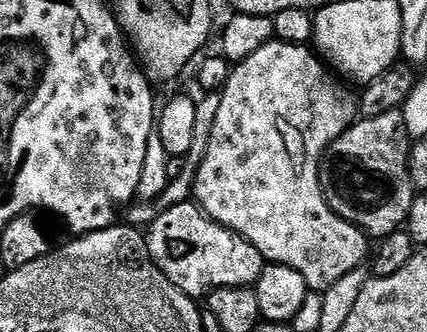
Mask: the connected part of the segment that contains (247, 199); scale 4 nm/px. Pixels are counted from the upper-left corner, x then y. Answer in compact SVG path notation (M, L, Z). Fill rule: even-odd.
M272 40L266 43L266 47L258 47L250 55L250 59L239 62L228 76L228 82L224 84L220 93L221 107L214 122L213 134L210 137L209 150L206 151L205 158L202 159L200 170L197 172L196 186L194 192L195 204L213 221L219 225L224 225L227 229L232 229L240 236L245 237L257 251L264 256L265 262L274 265L285 265L294 267L302 279L306 279L309 290L325 291L338 283L344 275L349 275L356 268L363 266L369 260L368 245L364 241L352 241L352 231L354 225L341 218L329 207L324 197L323 188L319 183L320 158L331 150L334 142L345 133L352 122L358 117L358 97L352 94L345 82L308 45L295 45L285 41Z

